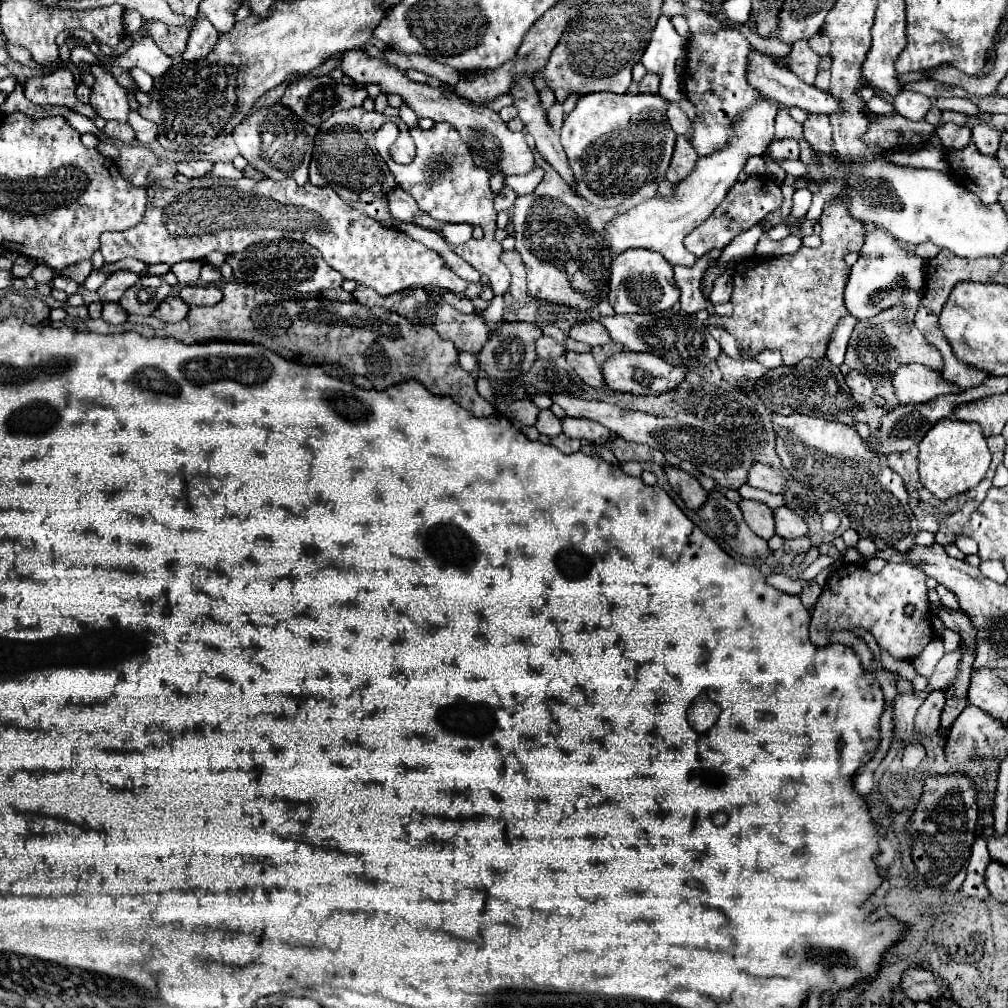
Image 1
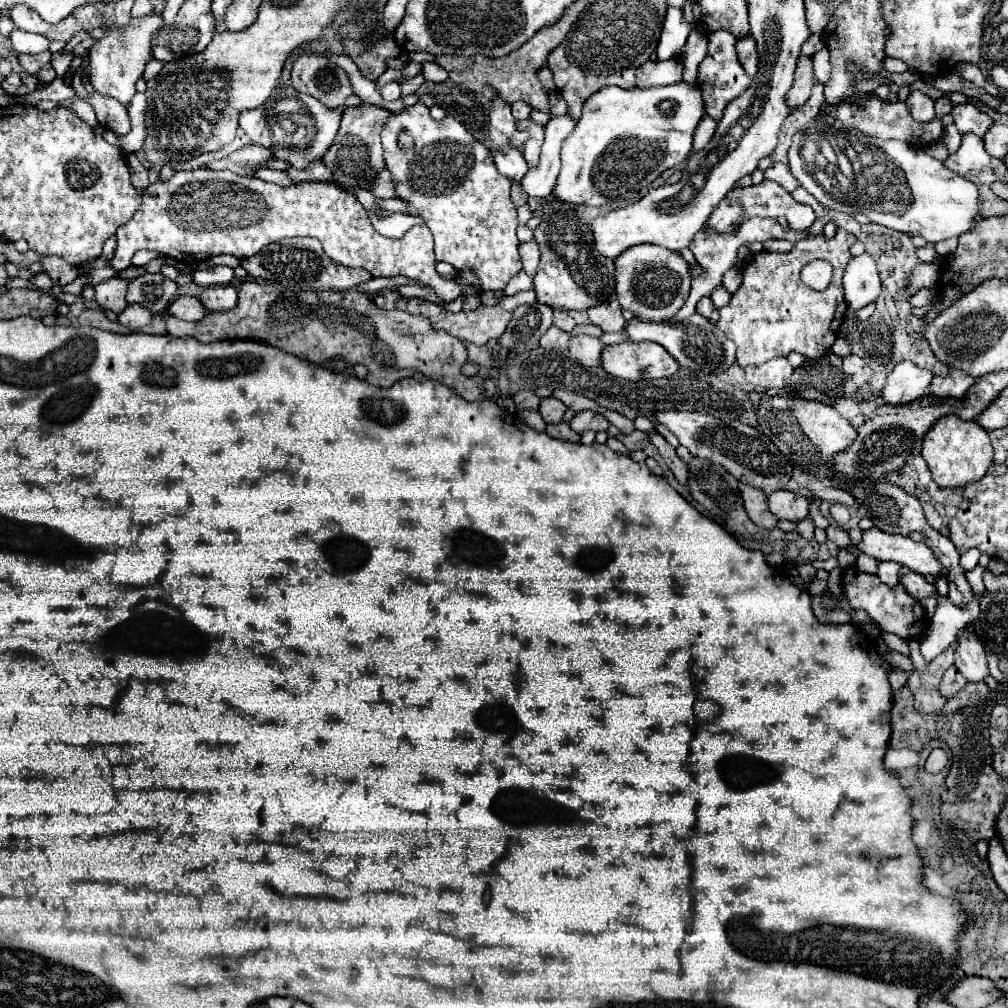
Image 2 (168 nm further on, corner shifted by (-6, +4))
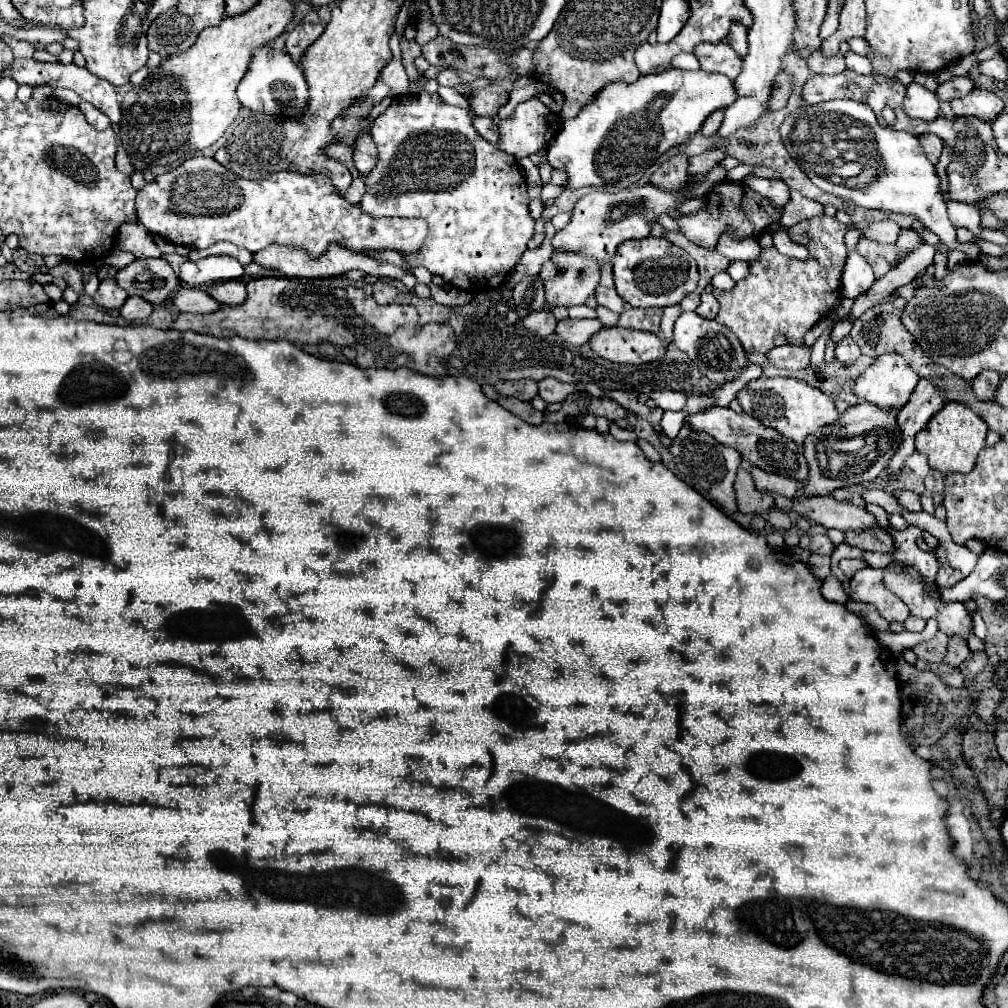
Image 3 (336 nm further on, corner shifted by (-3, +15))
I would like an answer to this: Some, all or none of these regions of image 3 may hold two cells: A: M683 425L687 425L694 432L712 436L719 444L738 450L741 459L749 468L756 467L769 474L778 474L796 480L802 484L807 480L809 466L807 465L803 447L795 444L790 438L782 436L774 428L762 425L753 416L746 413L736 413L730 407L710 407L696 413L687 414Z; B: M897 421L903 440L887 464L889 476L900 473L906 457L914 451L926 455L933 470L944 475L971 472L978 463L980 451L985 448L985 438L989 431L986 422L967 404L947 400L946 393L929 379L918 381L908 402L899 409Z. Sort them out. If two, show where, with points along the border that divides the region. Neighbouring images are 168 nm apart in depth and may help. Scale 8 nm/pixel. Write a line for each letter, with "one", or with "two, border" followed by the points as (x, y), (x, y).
A: one
B: two, border (949, 401), (914, 437), (915, 450)

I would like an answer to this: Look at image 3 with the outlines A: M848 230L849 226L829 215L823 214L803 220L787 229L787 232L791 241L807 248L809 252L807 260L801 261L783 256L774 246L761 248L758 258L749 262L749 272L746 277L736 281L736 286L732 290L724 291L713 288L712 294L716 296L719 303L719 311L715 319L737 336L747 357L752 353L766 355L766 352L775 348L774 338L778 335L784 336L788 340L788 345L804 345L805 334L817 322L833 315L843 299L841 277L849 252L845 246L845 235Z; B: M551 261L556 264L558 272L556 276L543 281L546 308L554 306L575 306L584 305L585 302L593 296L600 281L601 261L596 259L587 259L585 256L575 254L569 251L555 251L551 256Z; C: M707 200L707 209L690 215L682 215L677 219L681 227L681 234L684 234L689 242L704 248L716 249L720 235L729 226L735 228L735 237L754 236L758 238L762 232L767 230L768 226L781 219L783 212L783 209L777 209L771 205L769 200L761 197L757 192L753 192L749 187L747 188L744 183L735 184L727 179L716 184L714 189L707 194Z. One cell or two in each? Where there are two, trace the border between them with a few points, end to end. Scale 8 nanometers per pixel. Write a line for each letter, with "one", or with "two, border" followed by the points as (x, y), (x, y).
A: one
B: one
C: one

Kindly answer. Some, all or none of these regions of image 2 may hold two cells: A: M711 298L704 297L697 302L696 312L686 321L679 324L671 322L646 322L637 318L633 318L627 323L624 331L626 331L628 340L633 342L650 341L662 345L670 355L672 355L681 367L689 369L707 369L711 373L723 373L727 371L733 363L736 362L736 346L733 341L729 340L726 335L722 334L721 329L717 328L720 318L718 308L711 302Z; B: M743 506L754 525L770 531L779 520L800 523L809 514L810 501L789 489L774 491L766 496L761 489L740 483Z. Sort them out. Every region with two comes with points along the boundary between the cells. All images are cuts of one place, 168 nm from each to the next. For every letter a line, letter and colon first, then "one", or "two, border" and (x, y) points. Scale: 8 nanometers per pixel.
A: two, border (695, 312), (706, 317), (716, 323)
B: two, border (767, 496), (768, 508), (779, 519)

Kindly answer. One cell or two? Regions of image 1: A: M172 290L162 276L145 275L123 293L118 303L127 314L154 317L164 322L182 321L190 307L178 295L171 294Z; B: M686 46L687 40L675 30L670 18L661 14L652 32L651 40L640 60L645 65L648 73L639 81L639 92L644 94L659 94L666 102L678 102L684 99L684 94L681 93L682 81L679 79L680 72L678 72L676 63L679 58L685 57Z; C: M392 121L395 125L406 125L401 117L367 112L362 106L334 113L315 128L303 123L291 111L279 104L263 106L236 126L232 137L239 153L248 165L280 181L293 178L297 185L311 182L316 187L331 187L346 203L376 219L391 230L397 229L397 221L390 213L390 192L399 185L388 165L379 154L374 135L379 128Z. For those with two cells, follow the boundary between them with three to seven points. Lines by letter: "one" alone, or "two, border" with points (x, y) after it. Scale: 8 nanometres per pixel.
A: two, border (172, 294), (168, 295), (154, 309), (151, 314), (152, 316)
B: two, border (648, 73), (651, 72), (658, 79), (658, 93)
C: two, border (318, 128), (313, 138), (311, 157), (307, 169), (308, 181)

